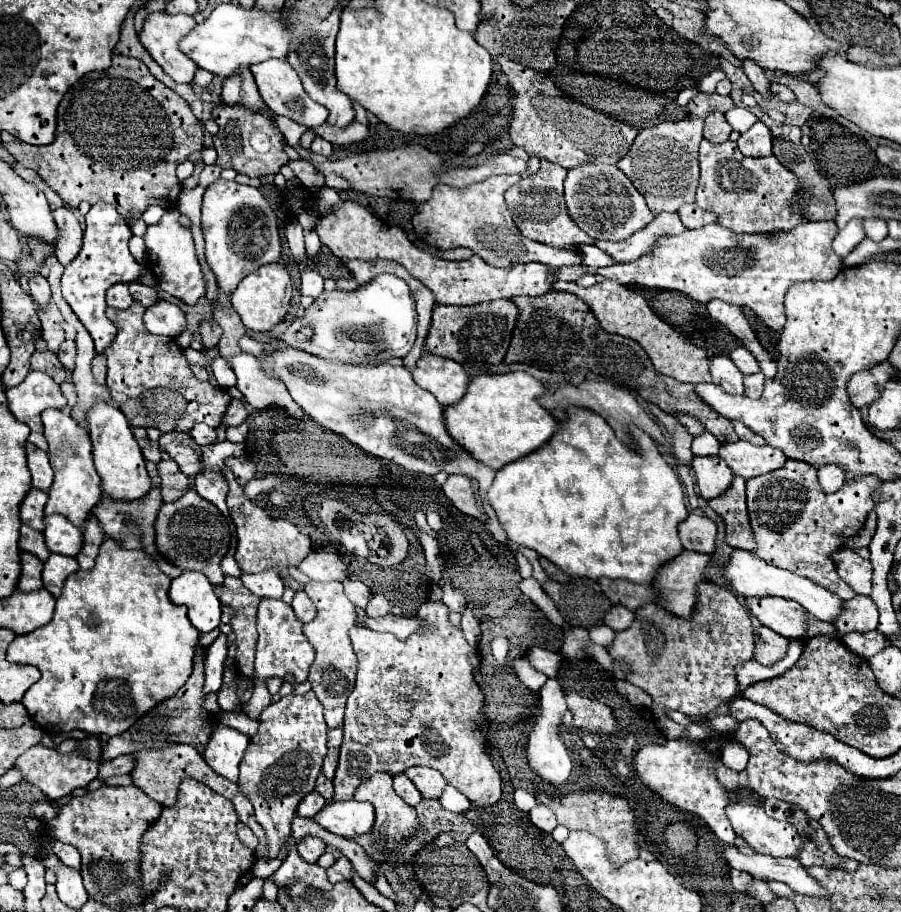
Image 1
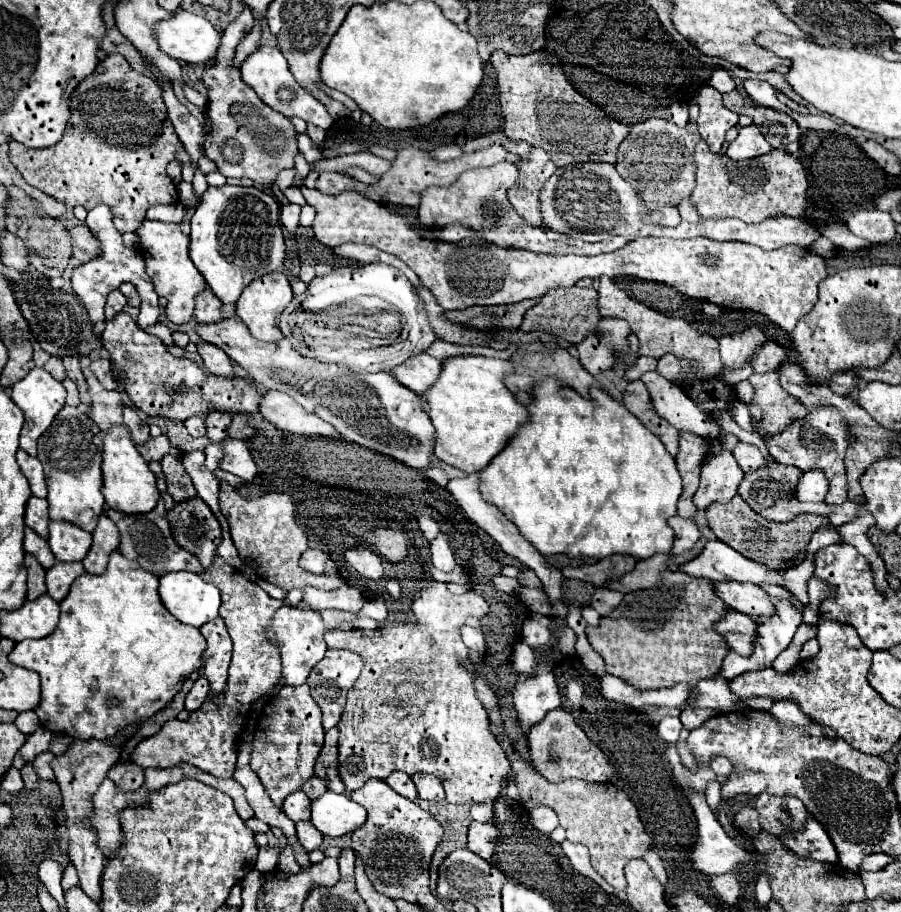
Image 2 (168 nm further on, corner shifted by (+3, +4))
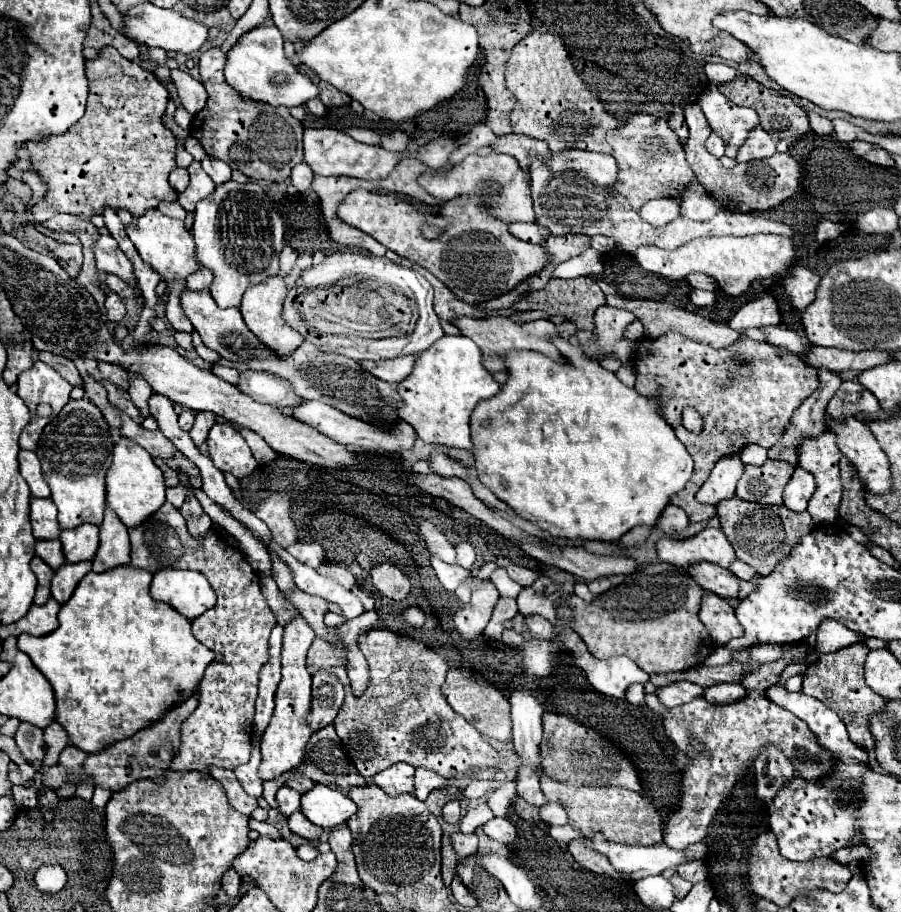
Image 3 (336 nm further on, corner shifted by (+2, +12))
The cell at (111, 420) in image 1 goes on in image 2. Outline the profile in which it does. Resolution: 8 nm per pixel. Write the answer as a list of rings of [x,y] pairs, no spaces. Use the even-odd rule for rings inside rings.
[[[113,426],[103,436],[103,488],[105,504],[111,510],[123,514],[147,514],[159,502],[159,490],[155,484],[155,474],[149,470],[149,464],[137,452],[129,430],[125,426]]]

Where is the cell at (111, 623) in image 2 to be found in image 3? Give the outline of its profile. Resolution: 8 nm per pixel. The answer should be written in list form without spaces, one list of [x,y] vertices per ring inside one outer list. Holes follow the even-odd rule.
[[[124,564],[124,566],[118,566],[118,568],[112,568],[112,570],[106,570],[106,572],[88,572],[78,588],[74,590],[72,598],[60,608],[58,612],[58,622],[60,626],[46,634],[46,636],[32,636],[32,634],[22,634],[18,636],[18,650],[28,654],[30,660],[34,662],[34,666],[48,678],[52,690],[54,690],[54,696],[56,696],[56,722],[68,732],[72,744],[84,752],[98,752],[102,750],[106,744],[114,744],[118,740],[126,740],[130,738],[134,732],[146,728],[150,722],[158,720],[162,716],[164,710],[168,710],[174,702],[182,700],[182,698],[188,698],[196,692],[196,686],[198,682],[202,680],[204,676],[204,670],[206,666],[214,660],[214,652],[210,648],[206,648],[204,644],[200,644],[194,636],[192,636],[192,630],[190,630],[190,622],[180,614],[176,612],[174,608],[170,608],[168,604],[164,602],[158,602],[150,596],[150,582],[152,582],[152,572],[144,570],[144,568],[134,568],[132,564]]]

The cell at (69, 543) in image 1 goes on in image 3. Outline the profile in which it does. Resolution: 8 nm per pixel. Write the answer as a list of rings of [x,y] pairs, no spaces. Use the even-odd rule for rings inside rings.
[[[82,524],[78,528],[60,530],[58,540],[62,542],[64,556],[68,562],[92,560],[94,552],[98,550],[98,526]]]

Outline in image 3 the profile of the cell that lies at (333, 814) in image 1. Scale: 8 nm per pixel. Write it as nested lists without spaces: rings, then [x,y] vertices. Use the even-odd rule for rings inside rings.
[[[316,784],[310,792],[302,794],[302,812],[316,826],[336,828],[346,824],[350,816],[358,812],[358,808],[354,800],[350,800],[344,792]]]

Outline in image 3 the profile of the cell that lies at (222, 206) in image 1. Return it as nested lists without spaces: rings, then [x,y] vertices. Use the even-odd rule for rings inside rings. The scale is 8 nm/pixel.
[[[228,180],[216,186],[194,210],[192,236],[198,262],[214,274],[210,294],[222,308],[240,306],[246,288],[280,272],[278,256],[284,248],[284,222],[258,182],[238,184]]]

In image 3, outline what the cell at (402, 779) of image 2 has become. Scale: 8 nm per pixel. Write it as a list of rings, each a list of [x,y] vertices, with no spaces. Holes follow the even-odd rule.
[[[396,764],[396,766],[390,766],[382,772],[378,772],[374,778],[372,778],[374,784],[378,784],[384,792],[392,794],[392,796],[398,796],[398,794],[404,794],[404,792],[414,792],[414,768],[410,764]]]

